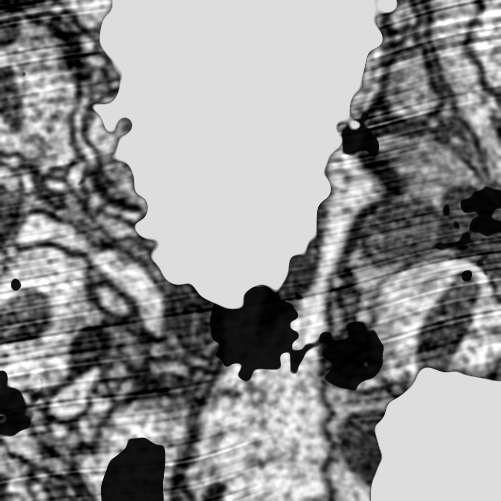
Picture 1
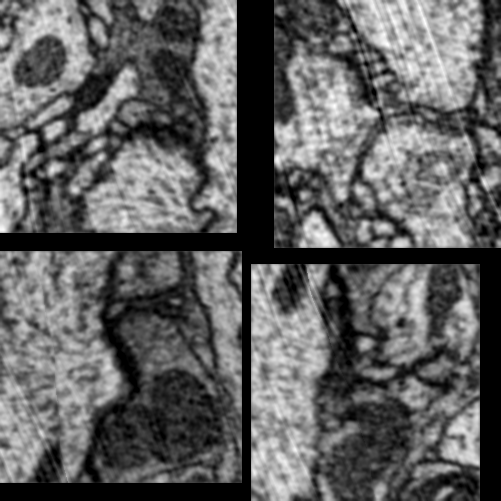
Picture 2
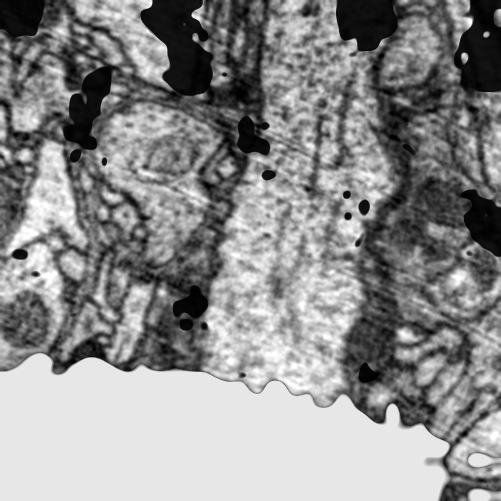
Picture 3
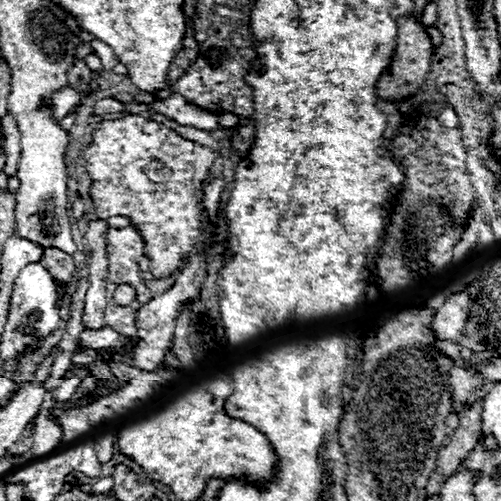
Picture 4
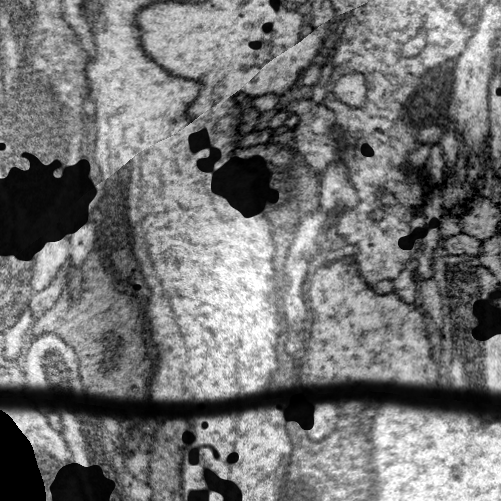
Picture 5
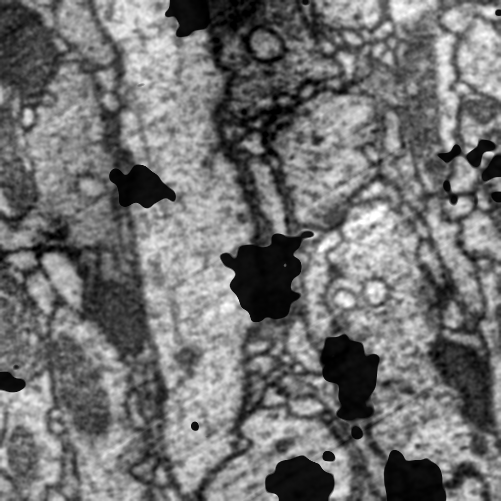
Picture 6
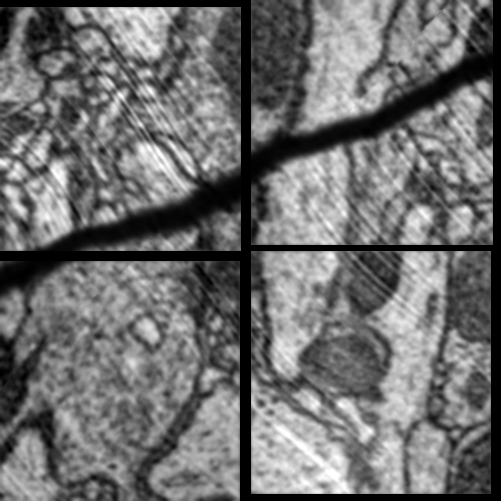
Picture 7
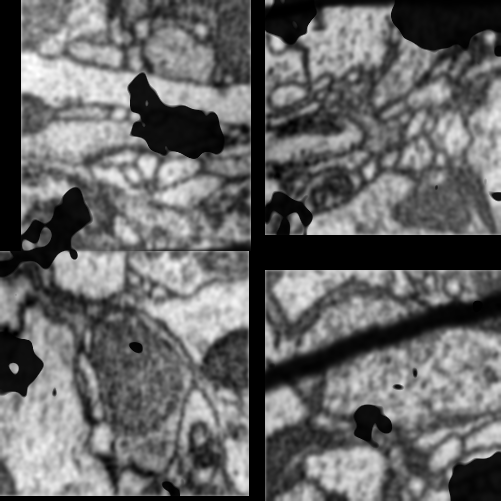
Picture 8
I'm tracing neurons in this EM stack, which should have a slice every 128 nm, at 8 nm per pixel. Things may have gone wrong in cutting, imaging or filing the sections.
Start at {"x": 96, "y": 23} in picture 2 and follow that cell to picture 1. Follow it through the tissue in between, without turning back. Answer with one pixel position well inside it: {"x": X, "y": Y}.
{"x": 114, "y": 303}

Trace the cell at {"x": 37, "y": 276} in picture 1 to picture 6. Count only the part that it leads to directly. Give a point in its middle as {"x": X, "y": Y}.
{"x": 479, "y": 237}

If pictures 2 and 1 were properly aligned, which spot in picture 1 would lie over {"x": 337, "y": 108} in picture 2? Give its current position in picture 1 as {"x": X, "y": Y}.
{"x": 57, "y": 84}

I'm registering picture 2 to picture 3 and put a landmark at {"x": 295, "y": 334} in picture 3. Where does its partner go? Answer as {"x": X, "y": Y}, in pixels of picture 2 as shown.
{"x": 283, "y": 369}

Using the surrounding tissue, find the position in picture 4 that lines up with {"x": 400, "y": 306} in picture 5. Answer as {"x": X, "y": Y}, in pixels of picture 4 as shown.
{"x": 118, "y": 195}

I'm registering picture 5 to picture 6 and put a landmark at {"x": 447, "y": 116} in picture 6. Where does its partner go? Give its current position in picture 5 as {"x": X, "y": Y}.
{"x": 493, "y": 352}

